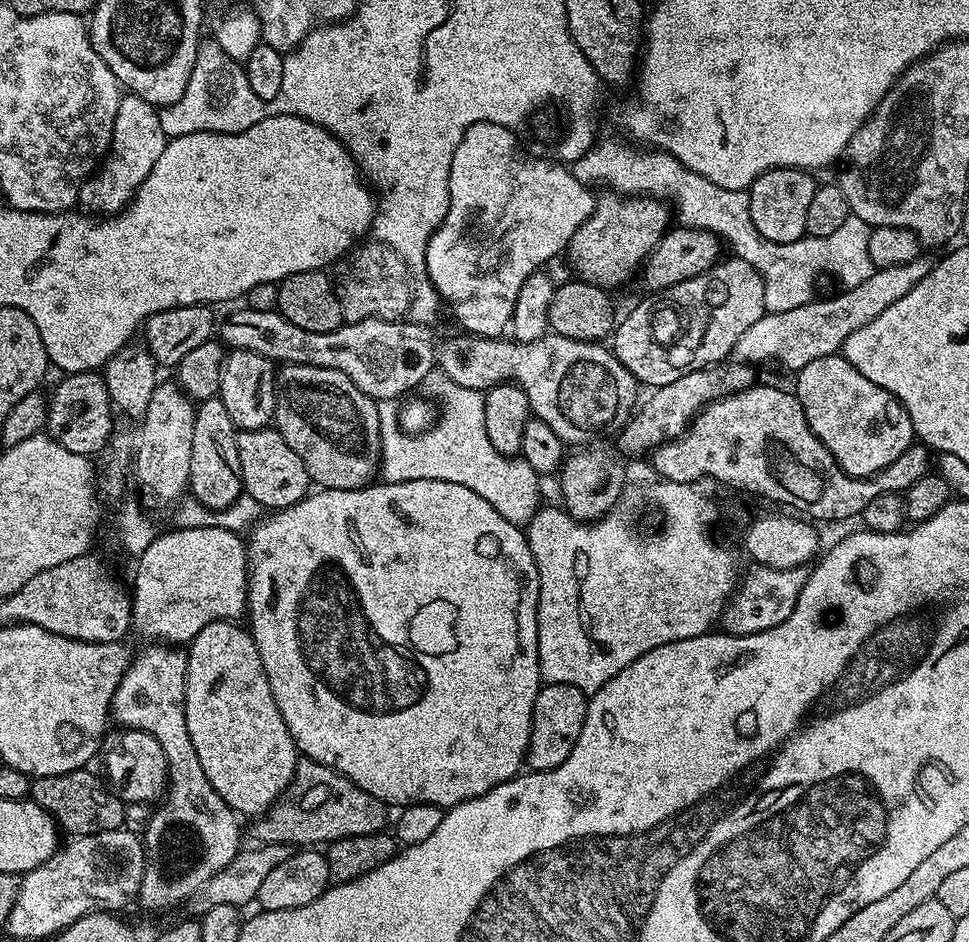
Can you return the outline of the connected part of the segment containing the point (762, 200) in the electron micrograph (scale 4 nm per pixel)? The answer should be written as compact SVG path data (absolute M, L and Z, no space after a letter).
M771 168L747 189L750 218L762 238L775 244L789 244L806 235L806 213L818 187L818 180L812 176L815 175L803 168Z

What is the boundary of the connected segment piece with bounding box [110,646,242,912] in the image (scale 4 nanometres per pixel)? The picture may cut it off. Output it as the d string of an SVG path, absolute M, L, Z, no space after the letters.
M144 646L132 657L132 665L126 670L122 682L112 699L111 719L120 723L121 729L133 728L142 730L154 738L158 738L158 746L166 754L168 763L168 787L160 809L148 820L148 829L142 832L144 849L147 852L145 876L138 897L148 912L168 912L179 904L187 905L196 893L201 892L230 862L236 853L241 851L240 824L237 813L230 805L222 802L218 790L210 786L210 778L202 771L202 762L198 762L198 750L194 750L194 742L190 742L190 734L186 730L186 670L188 669L188 653L172 646Z

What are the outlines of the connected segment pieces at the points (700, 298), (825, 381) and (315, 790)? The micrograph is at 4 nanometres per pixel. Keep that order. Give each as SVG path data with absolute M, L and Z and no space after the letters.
M721 259L710 270L665 288L652 299L656 301L642 301L637 308L629 310L625 320L623 317L617 323L610 337L610 350L641 385L649 384L649 389L655 390L686 374L701 372L704 368L727 361L736 351L738 338L742 338L742 334L746 334L746 330L750 330L750 326L764 316L763 278L758 270L754 270L754 266L750 266L750 262L731 259Z
M843 355L814 358L814 362L806 362L806 366L802 366L795 376L794 391L806 414L810 430L814 430L816 437L826 446L826 450L830 450L830 454L846 474L877 476L914 442L910 414L906 414L902 402L898 402L894 394L882 390L882 386L874 386L874 382L870 382L866 374L858 374L858 370L854 370L854 366L850 366Z
M300 758L296 761L296 773L290 786L268 809L266 818L255 821L257 841L289 846L327 846L342 838L385 831L388 812L374 794L366 794L366 790L350 782L341 772Z

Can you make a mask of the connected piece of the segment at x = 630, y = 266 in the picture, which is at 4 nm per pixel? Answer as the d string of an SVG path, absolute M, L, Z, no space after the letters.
M616 194L600 196L592 217L576 231L566 249L566 257L579 279L599 288L613 290L641 271L648 255L669 231L670 208L659 198L621 198Z

